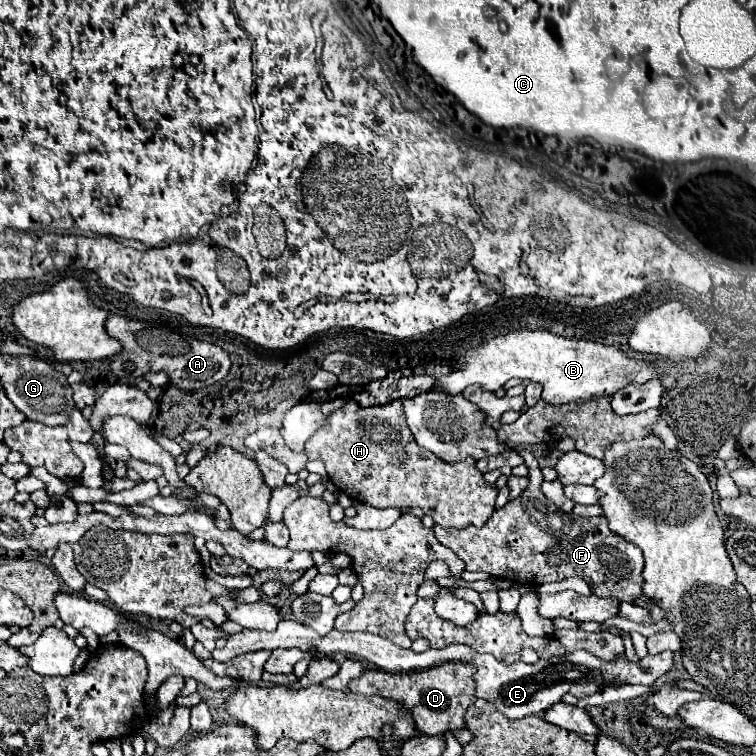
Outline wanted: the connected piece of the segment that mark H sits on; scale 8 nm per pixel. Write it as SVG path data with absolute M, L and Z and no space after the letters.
M349 400L343 408L335 410L329 416L329 428L323 428L305 444L305 454L309 460L323 460L329 480L337 486L337 490L345 492L353 500L371 504L375 508L413 508L419 506L425 514L429 514L435 524L443 528L465 528L469 524L483 526L495 510L497 486L485 484L483 474L477 470L475 458L465 458L457 464L447 464L439 460L433 452L417 446L413 434L405 422L403 402L393 400L393 404L363 408L357 402Z

